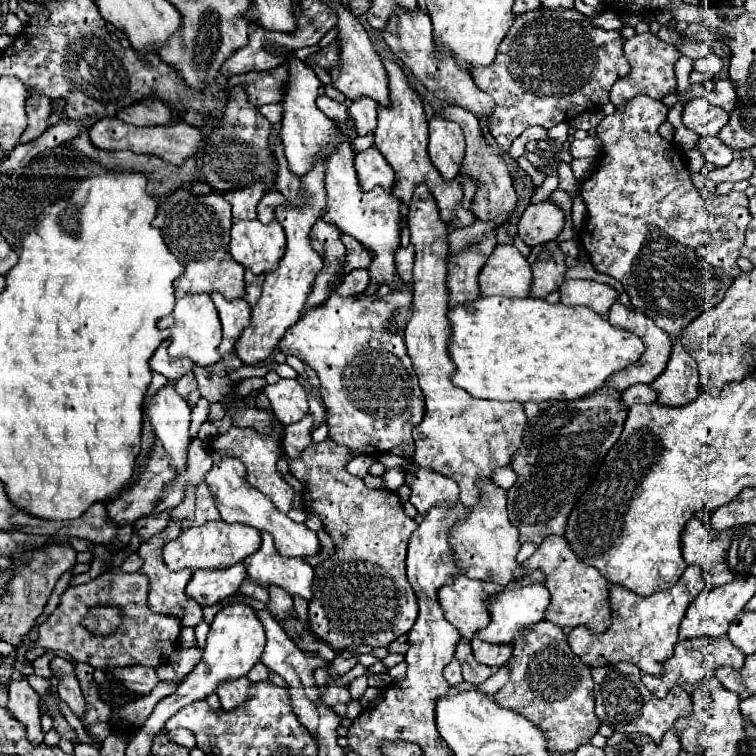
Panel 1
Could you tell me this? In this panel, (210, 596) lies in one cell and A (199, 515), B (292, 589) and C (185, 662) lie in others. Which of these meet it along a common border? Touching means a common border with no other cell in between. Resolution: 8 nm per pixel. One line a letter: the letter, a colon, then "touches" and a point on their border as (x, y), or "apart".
A: apart
B: touches (245, 569)
C: apart

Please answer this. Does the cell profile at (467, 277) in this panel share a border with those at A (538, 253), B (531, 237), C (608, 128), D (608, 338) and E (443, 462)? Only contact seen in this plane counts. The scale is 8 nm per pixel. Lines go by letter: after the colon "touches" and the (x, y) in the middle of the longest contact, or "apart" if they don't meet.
A: apart
B: apart
C: apart
D: touches (466, 302)
E: touches (445, 282)

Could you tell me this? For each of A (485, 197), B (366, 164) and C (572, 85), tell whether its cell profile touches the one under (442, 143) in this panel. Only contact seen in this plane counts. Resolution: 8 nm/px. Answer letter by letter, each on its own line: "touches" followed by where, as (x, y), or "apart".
A: touches (463, 138)
B: apart
C: apart

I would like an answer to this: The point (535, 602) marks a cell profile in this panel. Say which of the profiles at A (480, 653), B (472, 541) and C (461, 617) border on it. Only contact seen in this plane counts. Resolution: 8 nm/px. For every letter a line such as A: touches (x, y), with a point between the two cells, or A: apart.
A: touches (492, 642)
B: touches (516, 582)
C: touches (489, 616)

